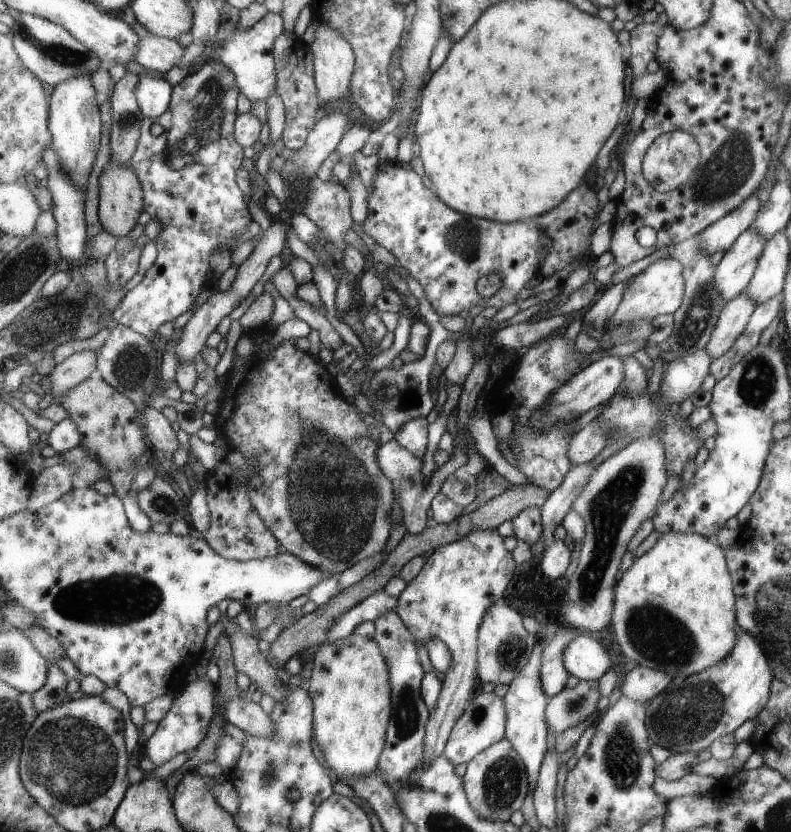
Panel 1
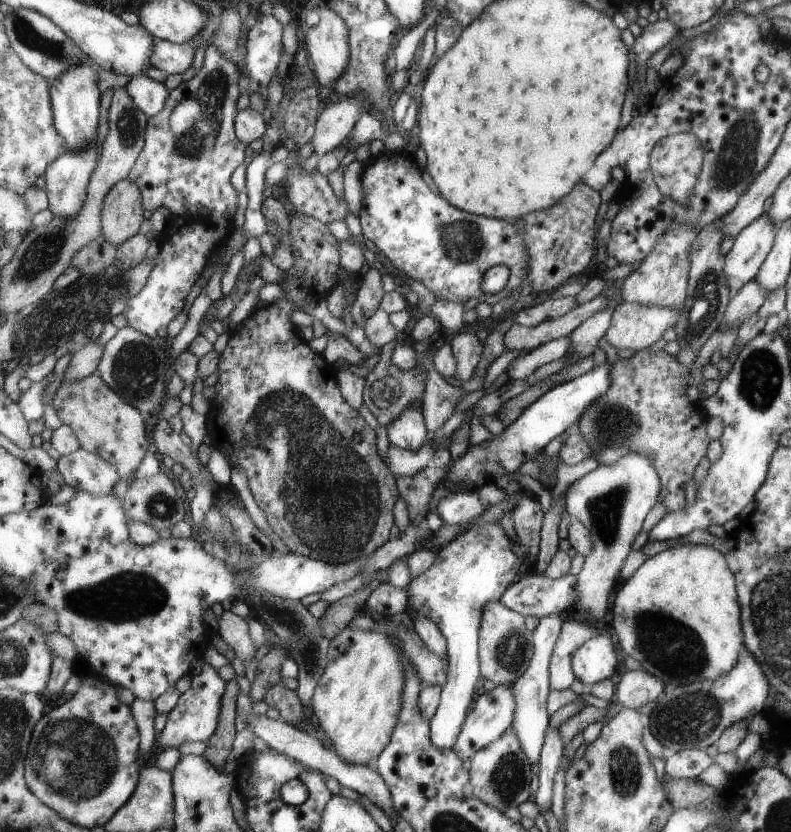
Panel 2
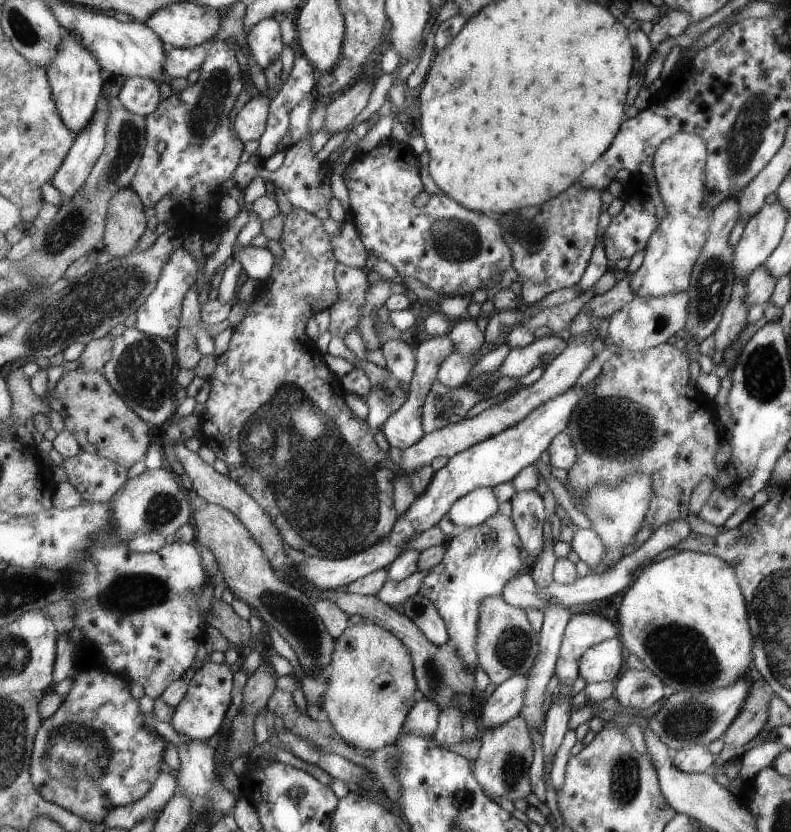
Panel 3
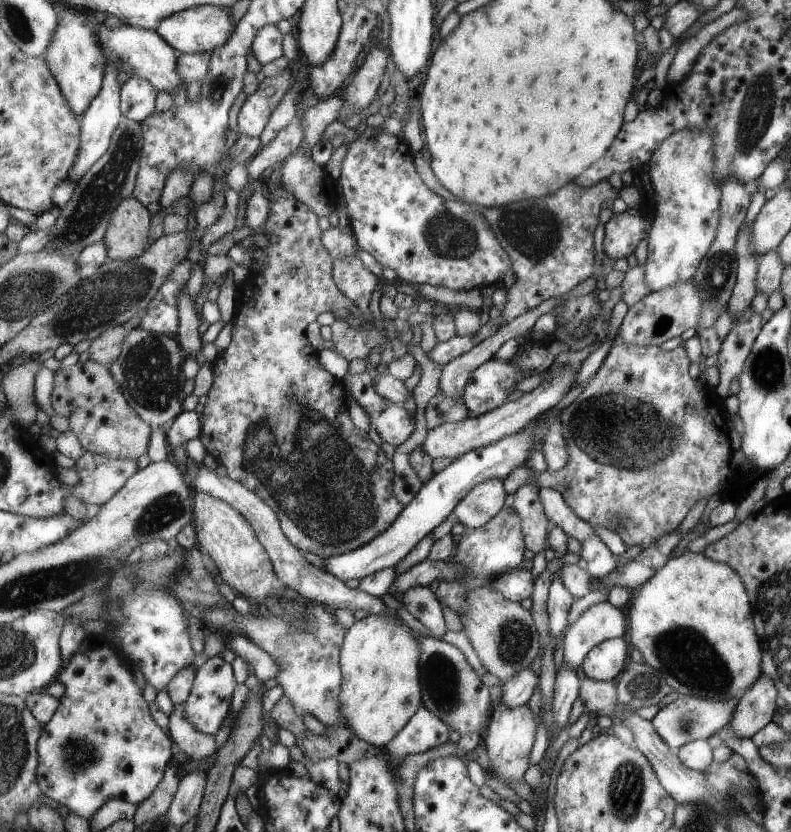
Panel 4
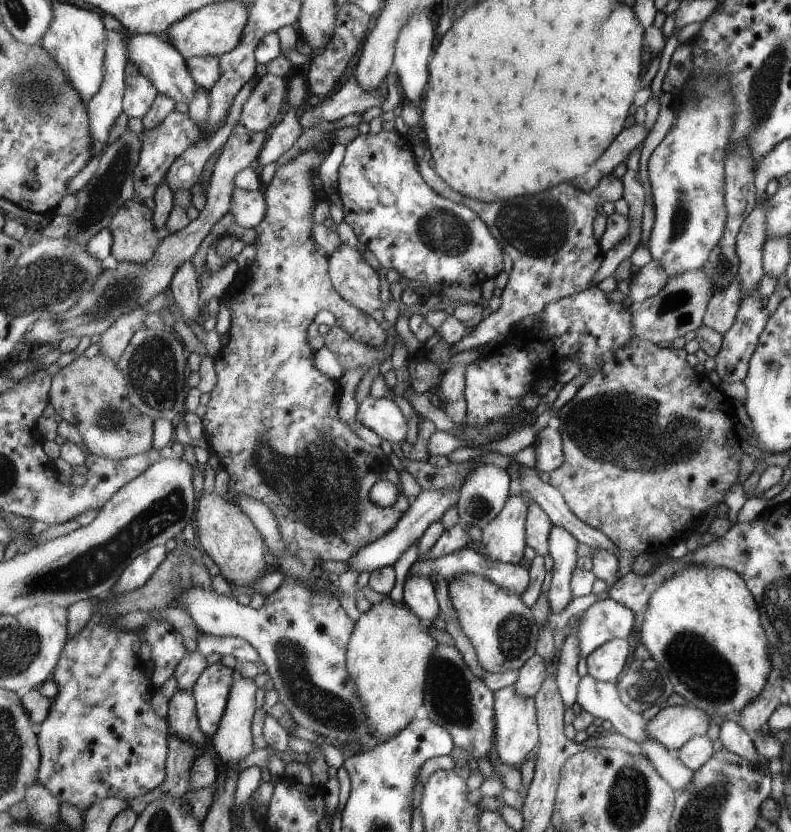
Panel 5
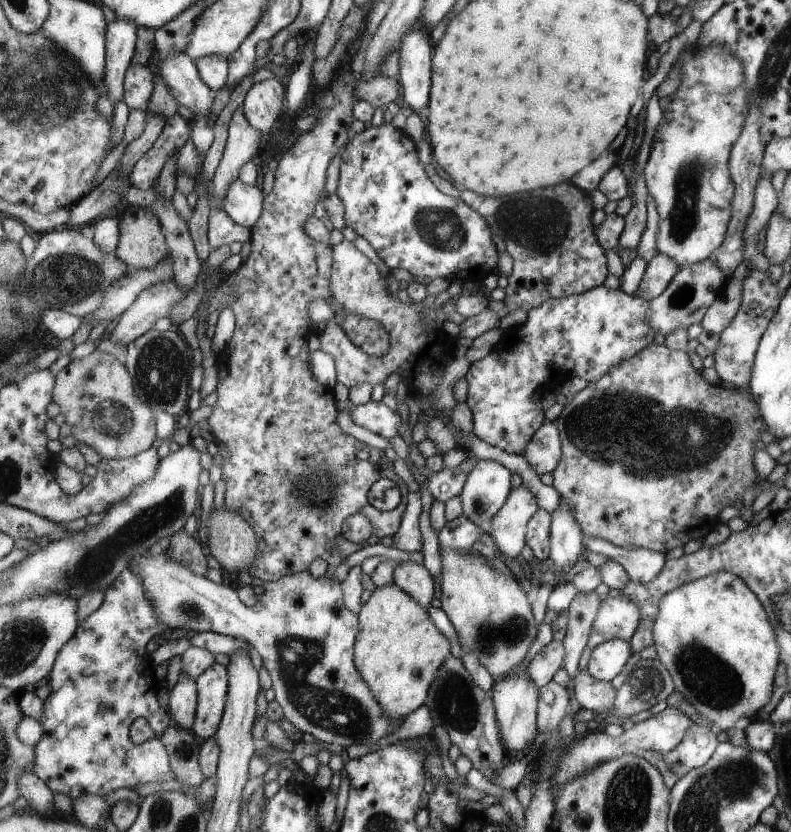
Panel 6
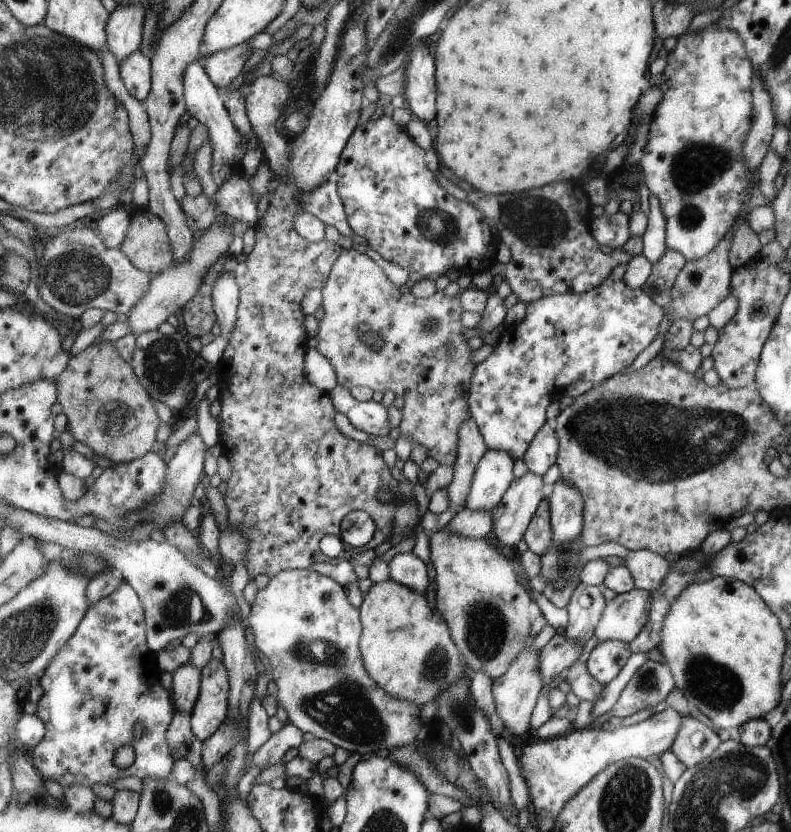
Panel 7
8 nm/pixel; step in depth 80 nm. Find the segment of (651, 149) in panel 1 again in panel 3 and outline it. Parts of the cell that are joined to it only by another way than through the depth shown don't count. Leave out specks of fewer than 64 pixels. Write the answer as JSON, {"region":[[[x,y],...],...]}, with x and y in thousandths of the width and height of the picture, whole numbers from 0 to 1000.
{"region":[[[874,160],[845,163],[828,179],[824,206],[842,256],[818,287],[812,317],[802,327],[799,343],[805,357],[853,353],[870,345],[876,317],[894,288],[898,257],[901,252],[890,246],[893,188],[893,171]]]}

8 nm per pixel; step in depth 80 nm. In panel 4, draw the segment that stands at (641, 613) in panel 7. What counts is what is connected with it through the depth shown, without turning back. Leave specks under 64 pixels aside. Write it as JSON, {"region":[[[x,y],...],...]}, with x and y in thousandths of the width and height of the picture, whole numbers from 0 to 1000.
{"region":[[[769,720],[747,727],[740,732],[732,743],[717,757],[712,782],[712,796],[729,805],[742,787],[761,772],[770,768],[793,766],[796,755],[796,743],[788,728],[779,721]]]}

